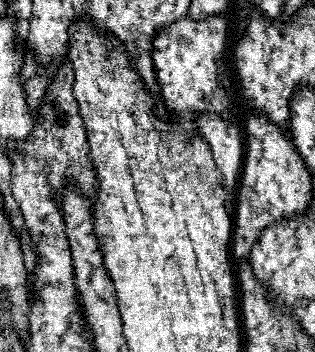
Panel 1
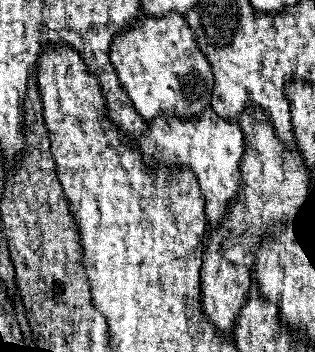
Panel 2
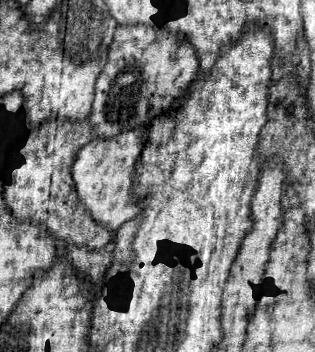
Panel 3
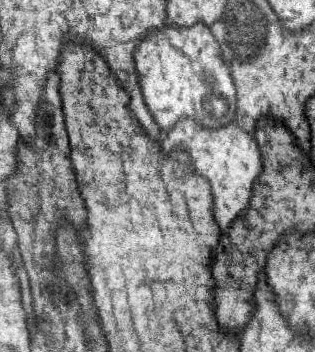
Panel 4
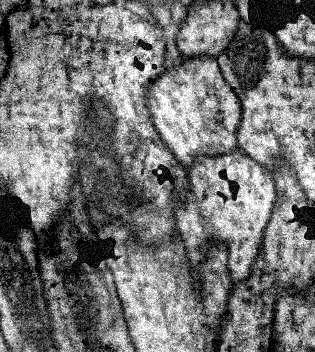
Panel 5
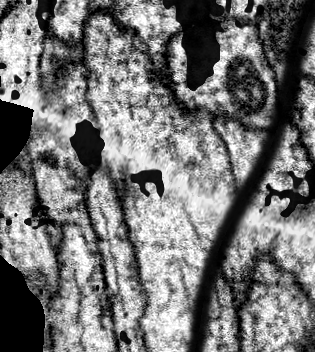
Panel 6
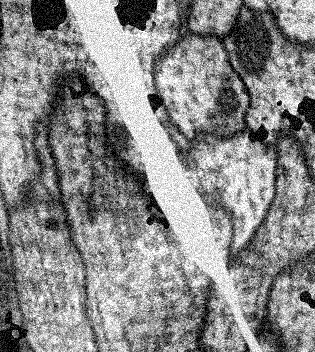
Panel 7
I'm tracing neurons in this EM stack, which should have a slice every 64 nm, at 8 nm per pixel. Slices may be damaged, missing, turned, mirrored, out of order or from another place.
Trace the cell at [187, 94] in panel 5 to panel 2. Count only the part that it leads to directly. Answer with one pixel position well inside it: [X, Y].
[158, 59]

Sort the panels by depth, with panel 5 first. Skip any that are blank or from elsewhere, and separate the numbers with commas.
5, 7, 2, 4, 1, 6, 3

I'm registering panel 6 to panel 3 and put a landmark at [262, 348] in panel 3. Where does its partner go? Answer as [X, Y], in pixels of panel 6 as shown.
[98, 331]

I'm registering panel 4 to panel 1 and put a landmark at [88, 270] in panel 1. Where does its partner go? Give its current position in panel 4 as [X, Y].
[74, 270]

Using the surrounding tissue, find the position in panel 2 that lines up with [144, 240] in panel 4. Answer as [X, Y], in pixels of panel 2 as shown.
[130, 225]

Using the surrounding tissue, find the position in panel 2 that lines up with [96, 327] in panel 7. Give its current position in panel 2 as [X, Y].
[109, 303]

